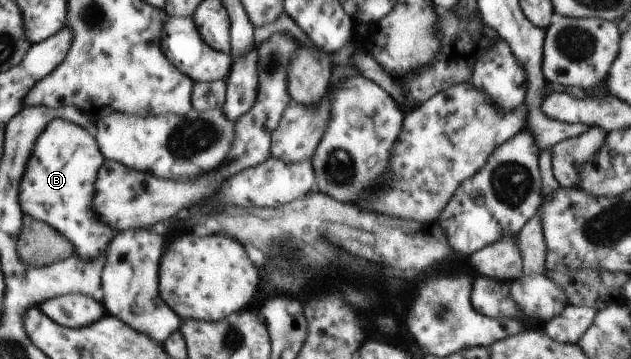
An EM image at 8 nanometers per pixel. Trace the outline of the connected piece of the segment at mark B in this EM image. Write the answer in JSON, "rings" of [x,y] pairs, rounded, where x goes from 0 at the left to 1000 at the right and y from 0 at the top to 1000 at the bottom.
{"rings":[[[84,331],[68,370],[57,390],[57,426],[44,443],[44,471],[33,499],[33,585],[101,652],[128,724],[151,724],[158,699],[168,705],[182,646],[146,588],[152,482],[165,454],[149,365],[128,357],[111,334]]]}

